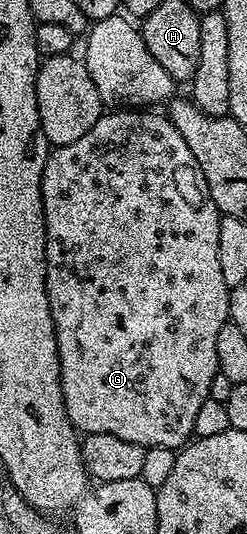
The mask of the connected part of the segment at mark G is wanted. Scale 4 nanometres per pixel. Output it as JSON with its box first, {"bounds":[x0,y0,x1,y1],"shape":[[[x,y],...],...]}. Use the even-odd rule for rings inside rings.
{"bounds":[40,109,229,449],"shape":[[[112,109],[101,114],[98,121],[78,141],[55,148],[49,154],[40,195],[44,198],[44,228],[46,229],[46,293],[56,330],[56,344],[60,358],[60,384],[64,398],[64,412],[77,432],[84,435],[110,433],[134,445],[171,447],[179,449],[193,438],[194,420],[210,393],[210,381],[219,372],[218,352],[215,349],[222,325],[229,322],[229,288],[222,278],[222,264],[218,261],[218,233],[220,211],[205,190],[204,174],[190,153],[190,145],[182,133],[163,114],[152,115],[148,109]]]}

